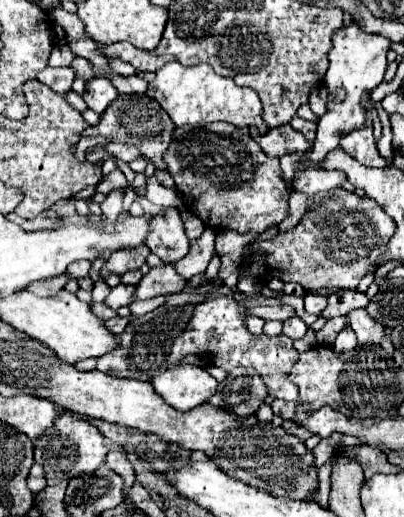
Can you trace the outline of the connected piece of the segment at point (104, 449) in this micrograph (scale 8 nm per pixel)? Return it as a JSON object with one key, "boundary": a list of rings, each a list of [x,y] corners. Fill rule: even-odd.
{"boundary":[[[63,412],[55,420],[55,426],[45,436],[35,440],[35,462],[45,468],[47,486],[69,482],[81,474],[95,472],[101,464],[105,464],[107,452],[109,452],[109,446],[103,434],[95,426],[91,426],[87,420],[73,418],[69,412]]]}

